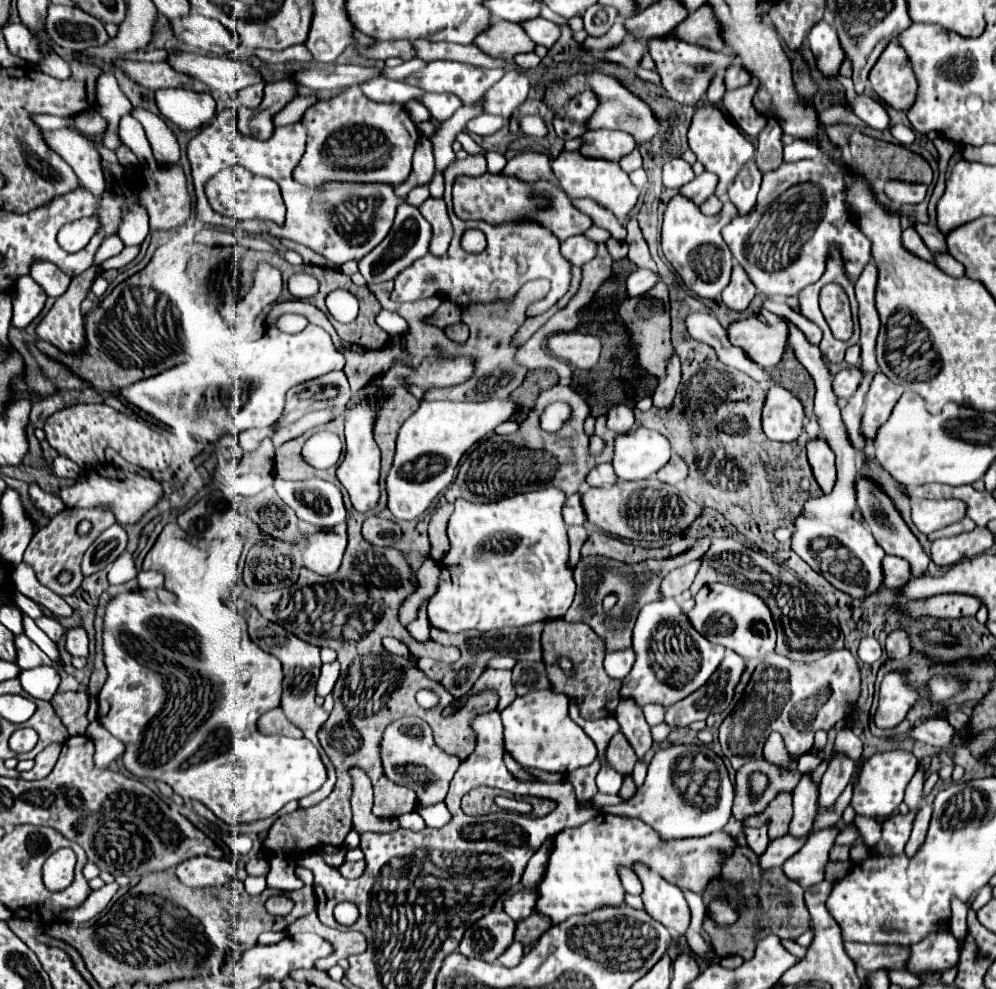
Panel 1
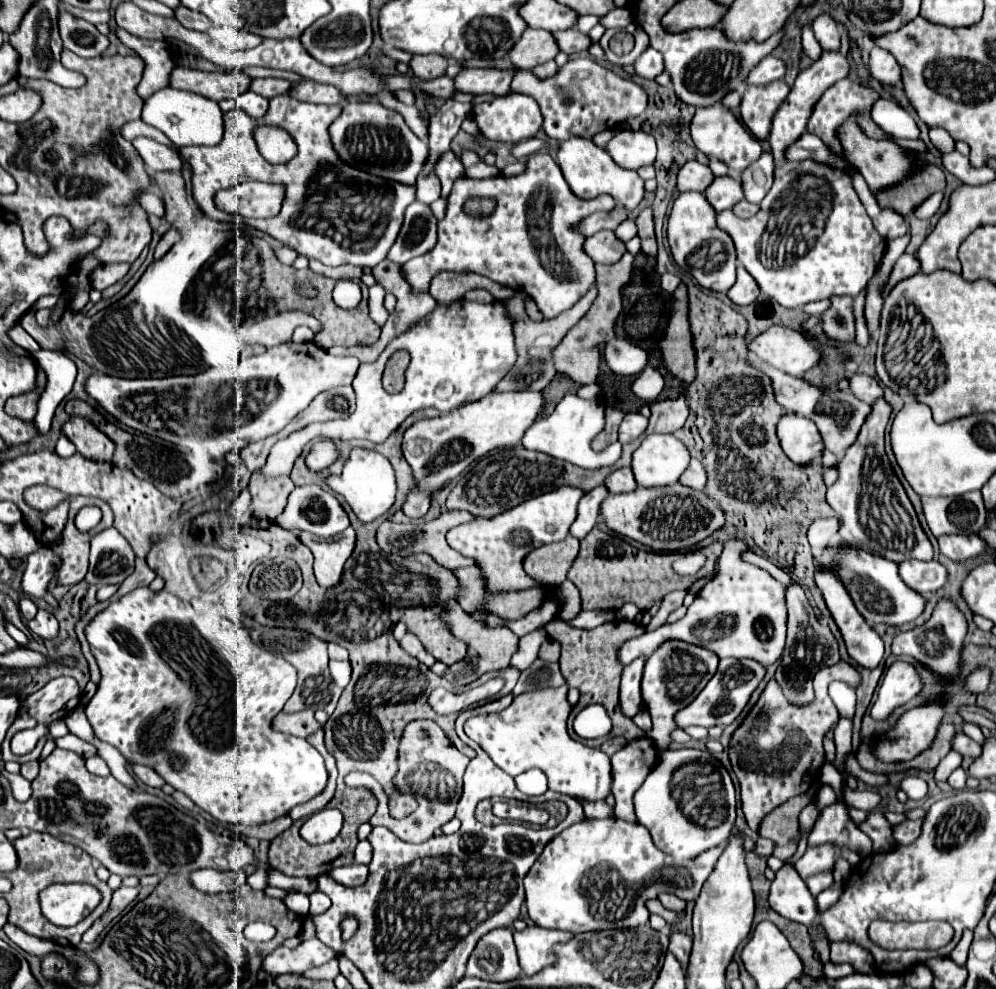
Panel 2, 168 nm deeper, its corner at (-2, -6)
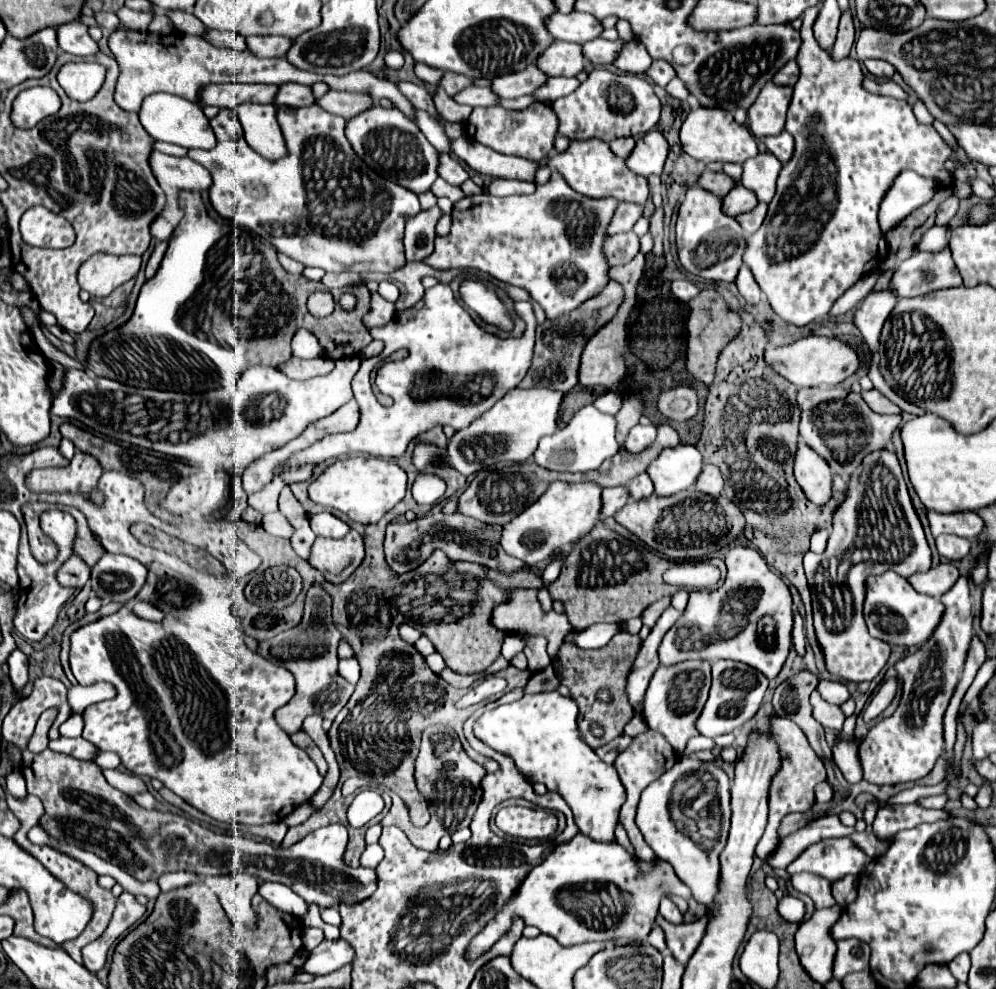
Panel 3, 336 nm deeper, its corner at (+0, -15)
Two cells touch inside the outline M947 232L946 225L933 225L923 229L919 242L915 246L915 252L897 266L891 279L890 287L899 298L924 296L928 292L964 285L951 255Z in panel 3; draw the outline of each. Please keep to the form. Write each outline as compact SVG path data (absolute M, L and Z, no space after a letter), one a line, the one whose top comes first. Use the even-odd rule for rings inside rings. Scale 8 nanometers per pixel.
M933 225L923 229L919 242L915 246L915 252L931 252L943 249L948 245L946 225Z
M950 246L931 252L914 252L895 269L890 287L899 298L914 298L928 292L964 285Z

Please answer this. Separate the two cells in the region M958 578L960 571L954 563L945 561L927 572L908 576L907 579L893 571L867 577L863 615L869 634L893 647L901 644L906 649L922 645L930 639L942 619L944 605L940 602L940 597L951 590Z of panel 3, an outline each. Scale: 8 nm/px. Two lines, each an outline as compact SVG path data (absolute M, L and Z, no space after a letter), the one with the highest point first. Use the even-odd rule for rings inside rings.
M943 561L939 566L931 567L927 572L908 576L906 580L917 593L940 599L945 592L951 590L958 578L960 578L960 571L954 563Z
M893 571L867 577L865 587L863 615L869 634L893 647L901 644L906 649L922 645L942 619L944 605L940 599L917 593L906 578Z

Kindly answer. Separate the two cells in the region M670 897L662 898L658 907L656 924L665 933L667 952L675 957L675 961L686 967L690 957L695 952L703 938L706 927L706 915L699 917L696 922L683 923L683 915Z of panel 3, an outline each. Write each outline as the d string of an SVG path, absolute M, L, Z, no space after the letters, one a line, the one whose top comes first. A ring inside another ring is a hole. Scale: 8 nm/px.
M670 897L662 898L660 907L658 907L658 915L672 924L681 924L684 921L684 916L677 907Z
M658 915L656 924L661 926L665 933L667 952L675 957L675 961L686 967L690 957L695 952L703 938L706 927L706 915L699 917L696 922L672 924Z

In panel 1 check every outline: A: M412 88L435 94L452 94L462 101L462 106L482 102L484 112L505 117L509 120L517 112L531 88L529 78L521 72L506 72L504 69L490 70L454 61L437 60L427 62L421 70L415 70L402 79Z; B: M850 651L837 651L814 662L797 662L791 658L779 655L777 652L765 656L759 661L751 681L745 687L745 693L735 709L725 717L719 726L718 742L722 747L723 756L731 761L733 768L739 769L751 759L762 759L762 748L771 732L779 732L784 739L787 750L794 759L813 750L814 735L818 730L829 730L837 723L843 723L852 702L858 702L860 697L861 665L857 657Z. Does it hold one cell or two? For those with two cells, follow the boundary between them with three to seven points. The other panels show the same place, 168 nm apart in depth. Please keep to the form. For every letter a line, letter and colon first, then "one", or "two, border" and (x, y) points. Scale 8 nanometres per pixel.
A: two, border (506, 72), (485, 93), (482, 101)
B: one

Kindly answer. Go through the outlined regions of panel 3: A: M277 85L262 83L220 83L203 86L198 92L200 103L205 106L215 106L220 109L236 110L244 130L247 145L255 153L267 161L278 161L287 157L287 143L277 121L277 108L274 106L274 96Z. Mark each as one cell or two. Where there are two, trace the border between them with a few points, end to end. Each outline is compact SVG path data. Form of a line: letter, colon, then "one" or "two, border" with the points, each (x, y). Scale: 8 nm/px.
A: two, border (273, 103), (244, 102), (236, 109)

